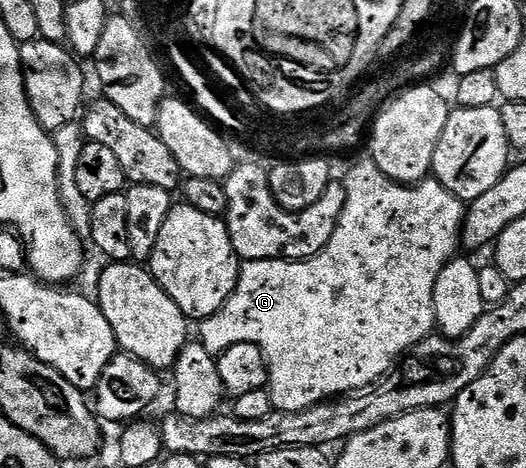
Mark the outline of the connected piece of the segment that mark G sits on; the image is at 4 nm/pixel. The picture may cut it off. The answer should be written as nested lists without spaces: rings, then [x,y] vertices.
[[[364,157],[361,163],[356,163],[348,171],[348,176],[342,179],[346,189],[346,205],[342,209],[342,217],[338,217],[338,225],[334,229],[334,237],[322,250],[309,259],[263,259],[262,261],[247,261],[240,268],[240,276],[236,282],[236,288],[231,297],[224,302],[218,313],[211,315],[209,319],[199,320],[200,335],[198,341],[206,345],[206,353],[220,356],[230,345],[258,345],[266,357],[268,366],[268,396],[272,399],[272,406],[277,411],[297,411],[312,407],[315,403],[323,403],[324,400],[337,395],[347,395],[354,389],[370,387],[373,383],[383,379],[392,366],[404,356],[418,341],[433,334],[437,330],[436,314],[434,313],[434,281],[438,281],[438,273],[457,254],[456,246],[462,243],[464,230],[465,200],[459,199],[450,189],[446,189],[436,180],[429,177],[421,183],[406,184],[396,183],[371,158]]]

